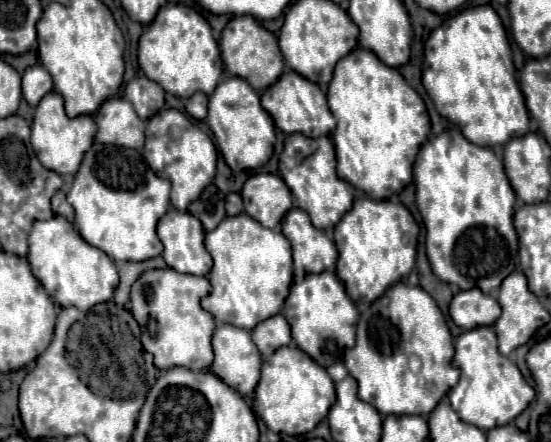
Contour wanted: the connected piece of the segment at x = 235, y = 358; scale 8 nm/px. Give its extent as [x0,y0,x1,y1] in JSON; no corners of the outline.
[212,325,260,395]

